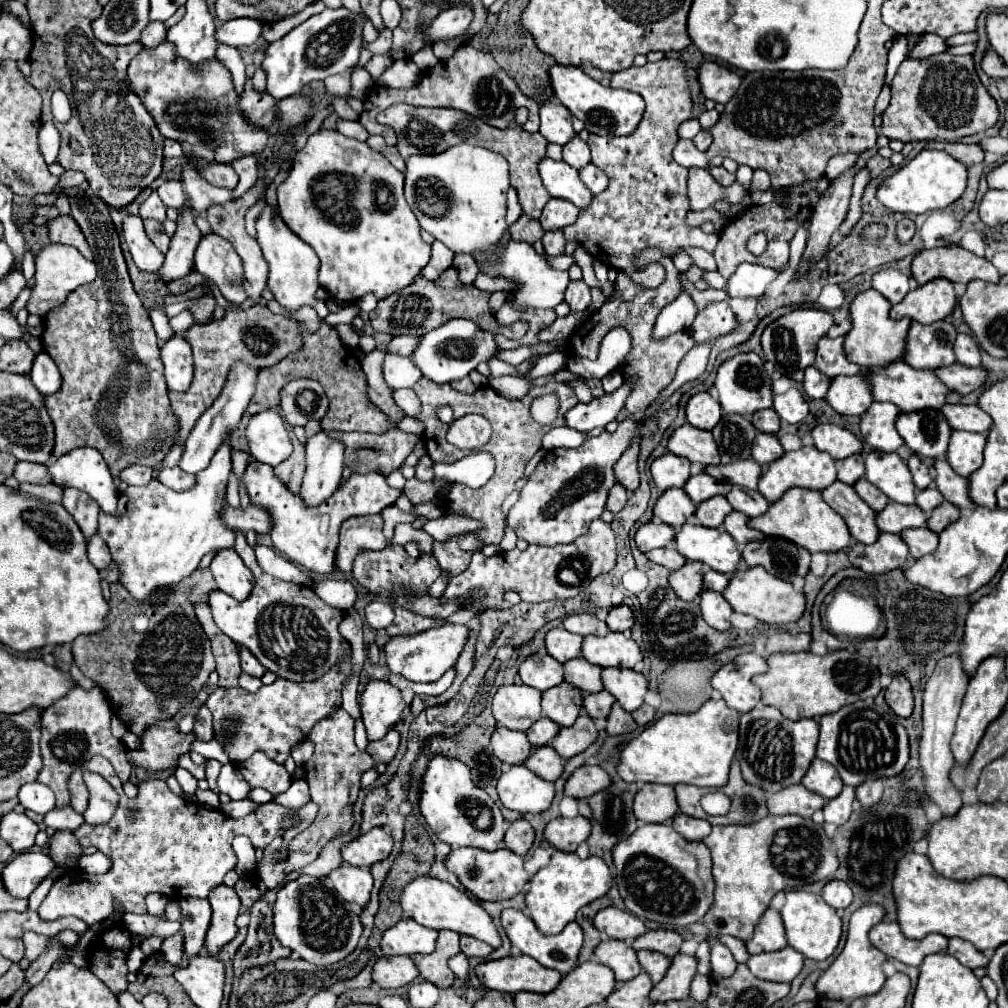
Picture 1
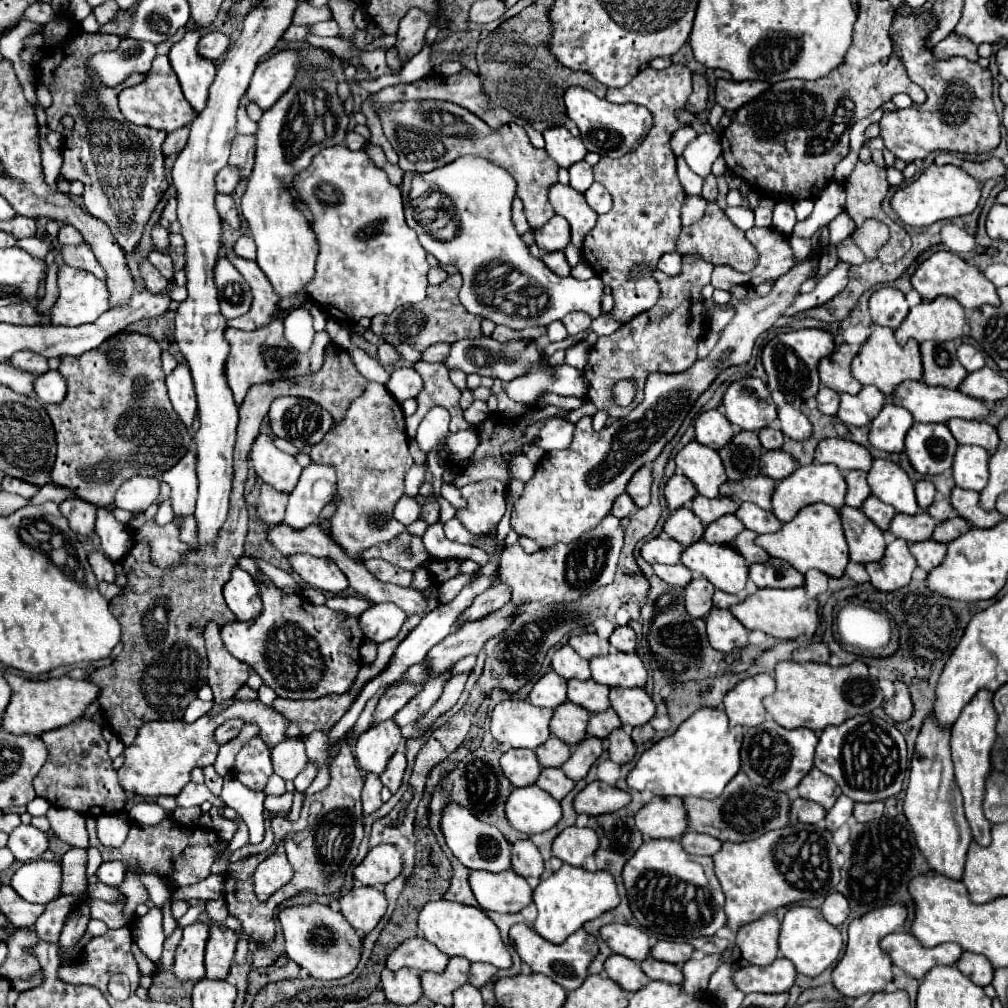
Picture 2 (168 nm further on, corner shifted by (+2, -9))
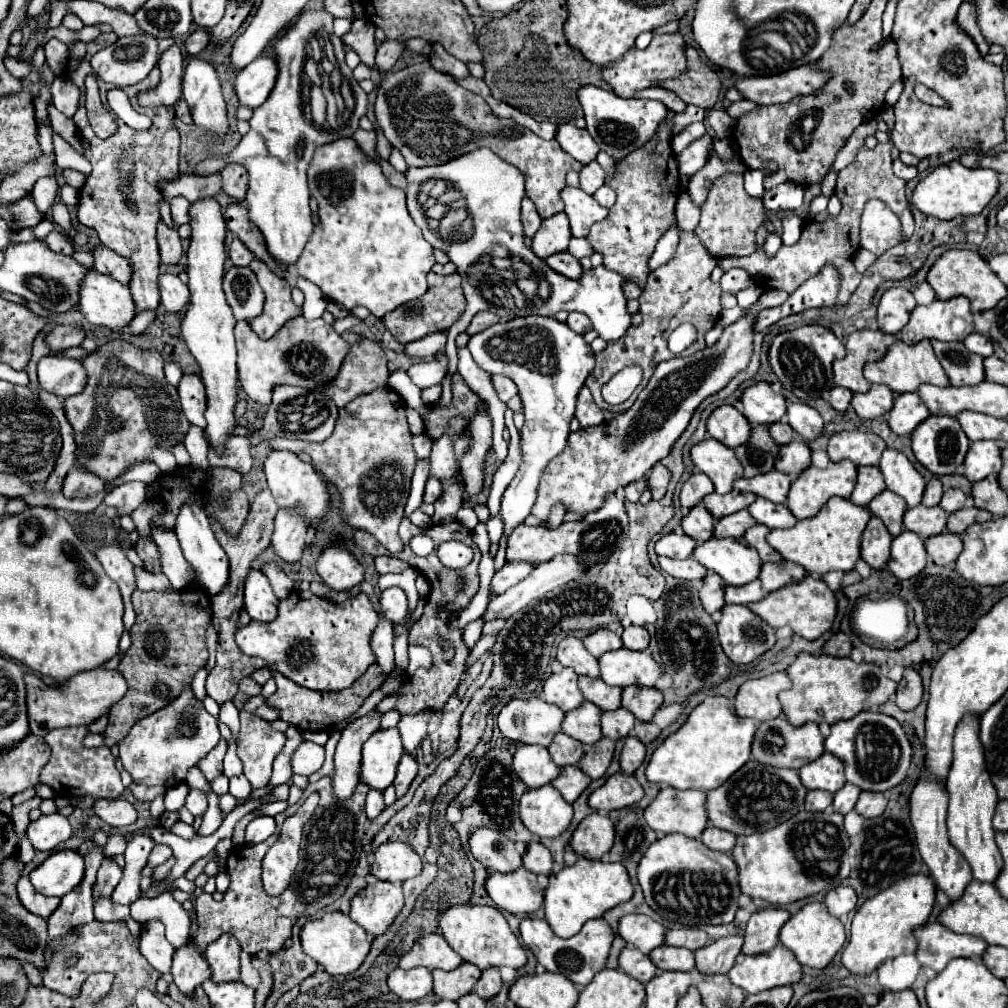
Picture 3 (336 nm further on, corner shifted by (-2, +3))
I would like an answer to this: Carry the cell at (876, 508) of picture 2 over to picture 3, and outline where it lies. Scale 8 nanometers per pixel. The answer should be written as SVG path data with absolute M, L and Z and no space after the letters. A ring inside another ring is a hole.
M884 490L882 494L878 494L878 498L874 498L870 502L868 508L870 508L872 514L876 514L886 524L886 528L892 536L902 532L902 516L906 512L904 498L896 496L890 490Z

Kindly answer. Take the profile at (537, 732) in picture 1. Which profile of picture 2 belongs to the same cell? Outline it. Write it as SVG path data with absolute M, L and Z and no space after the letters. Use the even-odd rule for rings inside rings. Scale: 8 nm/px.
M550 736L546 744L542 744L538 750L536 750L536 756L538 756L538 762L544 766L544 768L560 768L568 758L570 758L570 746L566 746L564 742L558 742L558 738Z

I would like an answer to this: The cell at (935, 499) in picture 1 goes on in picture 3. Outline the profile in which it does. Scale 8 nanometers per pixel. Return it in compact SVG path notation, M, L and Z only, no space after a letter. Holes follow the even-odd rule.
M950 488L950 490L944 492L944 496L940 500L940 506L950 514L950 512L960 510L964 506L964 502L966 502L966 494L958 488Z

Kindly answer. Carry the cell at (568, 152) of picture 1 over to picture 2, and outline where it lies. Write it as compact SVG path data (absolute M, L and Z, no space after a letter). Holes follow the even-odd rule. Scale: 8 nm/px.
M578 162L578 164L570 166L568 172L570 172L570 186L580 194L584 194L594 182L592 166L588 162Z

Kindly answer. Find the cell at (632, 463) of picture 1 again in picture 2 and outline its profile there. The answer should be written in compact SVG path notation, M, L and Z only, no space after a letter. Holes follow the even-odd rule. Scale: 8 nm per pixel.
M642 466L642 470L634 474L634 478L630 480L630 486L626 488L626 492L636 502L638 508L644 508L650 504L650 486L652 486L652 466Z

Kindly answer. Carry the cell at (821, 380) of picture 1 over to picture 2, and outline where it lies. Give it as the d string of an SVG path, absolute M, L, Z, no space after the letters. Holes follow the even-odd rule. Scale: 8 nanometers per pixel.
M822 386L822 390L818 392L816 400L818 400L818 410L820 410L822 414L834 416L834 414L838 412L838 406L840 406L840 394L836 394L834 390Z

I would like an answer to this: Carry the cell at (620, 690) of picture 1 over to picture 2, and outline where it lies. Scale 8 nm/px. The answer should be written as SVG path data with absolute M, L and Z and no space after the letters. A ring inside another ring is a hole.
M612 688L610 690L612 710L618 714L624 726L644 726L656 712L652 698L644 688Z

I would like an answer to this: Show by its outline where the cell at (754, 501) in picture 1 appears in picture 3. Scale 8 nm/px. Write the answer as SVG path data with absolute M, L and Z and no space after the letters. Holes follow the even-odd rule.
M760 496L748 506L748 512L754 516L756 522L768 528L790 528L796 524L794 514L784 504L774 504Z

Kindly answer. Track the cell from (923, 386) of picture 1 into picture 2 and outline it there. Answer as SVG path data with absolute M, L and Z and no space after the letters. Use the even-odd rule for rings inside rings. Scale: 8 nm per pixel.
M904 382L902 388L908 388L904 394L894 394L894 402L910 410L916 422L930 422L930 424L946 424L952 418L962 418L962 420L984 420L990 414L990 408L986 402L972 398L968 394L962 394L960 390L946 390L938 386L928 386L924 382Z

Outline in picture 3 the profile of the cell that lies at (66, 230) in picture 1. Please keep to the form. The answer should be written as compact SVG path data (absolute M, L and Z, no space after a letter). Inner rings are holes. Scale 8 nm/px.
M102 244L94 246L90 252L94 256L94 270L98 270L102 274L108 274L122 284L130 282L130 266L128 266L126 258L120 258L114 250L110 250Z

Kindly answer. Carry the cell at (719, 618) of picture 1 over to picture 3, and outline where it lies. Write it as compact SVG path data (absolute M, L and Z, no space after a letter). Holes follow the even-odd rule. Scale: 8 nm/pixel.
M730 604L722 608L718 638L722 650L734 664L750 664L776 642L774 630L762 618L758 618L746 606Z

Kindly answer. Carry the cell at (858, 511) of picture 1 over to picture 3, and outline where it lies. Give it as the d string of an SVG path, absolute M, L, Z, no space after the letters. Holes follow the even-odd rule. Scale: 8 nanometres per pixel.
M872 516L870 522L866 524L866 530L860 542L862 560L866 560L872 568L884 568L890 558L890 542L892 542L892 536L886 530L884 522Z

